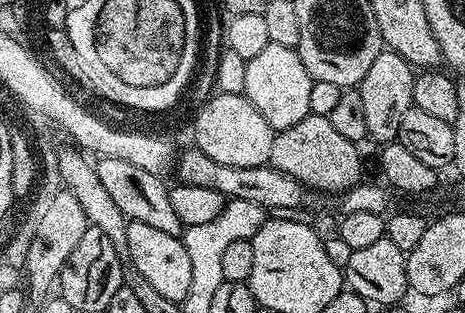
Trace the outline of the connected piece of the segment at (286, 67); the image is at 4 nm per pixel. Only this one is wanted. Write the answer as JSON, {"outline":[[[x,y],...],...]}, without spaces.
{"outline":[[[269,42],[263,49],[247,61],[247,81],[244,96],[263,113],[266,121],[273,126],[274,132],[291,129],[291,125],[299,125],[308,117],[311,105],[311,85],[313,78],[303,69],[303,61],[296,50],[287,45],[275,45]]]}

